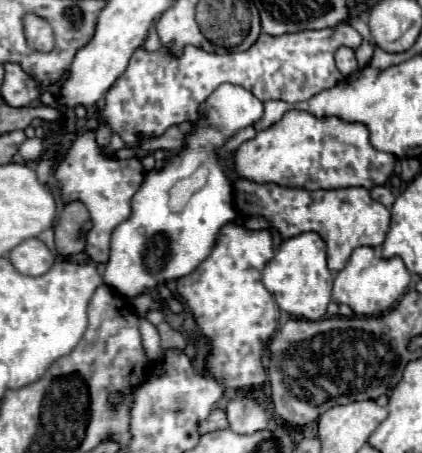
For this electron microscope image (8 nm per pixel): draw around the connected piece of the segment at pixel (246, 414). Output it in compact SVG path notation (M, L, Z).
M237 394L227 402L227 418L231 430L239 434L253 434L269 426L269 416L263 404L253 394Z

